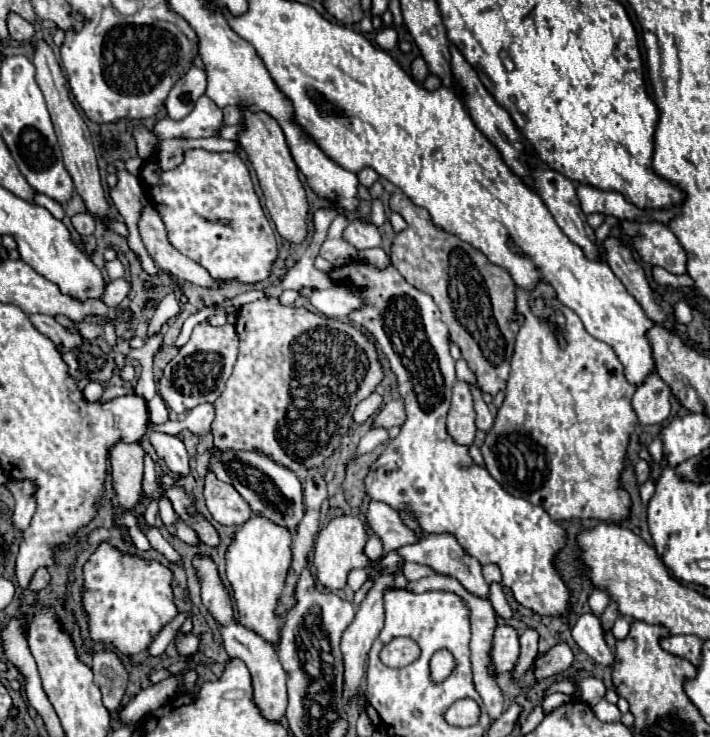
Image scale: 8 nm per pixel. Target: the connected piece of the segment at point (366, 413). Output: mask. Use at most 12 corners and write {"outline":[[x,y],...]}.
{"outline":[[369,394],[357,404],[355,422],[365,422],[381,408],[381,394]]}

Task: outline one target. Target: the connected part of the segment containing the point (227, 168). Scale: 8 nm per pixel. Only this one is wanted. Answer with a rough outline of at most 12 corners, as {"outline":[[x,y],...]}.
{"outline":[[237,154],[141,170],[169,242],[213,278],[265,280],[275,234]]}

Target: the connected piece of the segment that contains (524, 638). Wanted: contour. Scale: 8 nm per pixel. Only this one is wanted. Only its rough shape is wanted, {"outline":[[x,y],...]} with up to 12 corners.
{"outline":[[527,628],[521,634],[521,654],[513,668],[515,678],[527,672],[535,660],[539,632]]}

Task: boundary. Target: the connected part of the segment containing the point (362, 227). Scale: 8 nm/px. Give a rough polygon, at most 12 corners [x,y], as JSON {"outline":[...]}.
{"outline":[[353,218],[343,240],[357,250],[381,246],[377,226]]}

